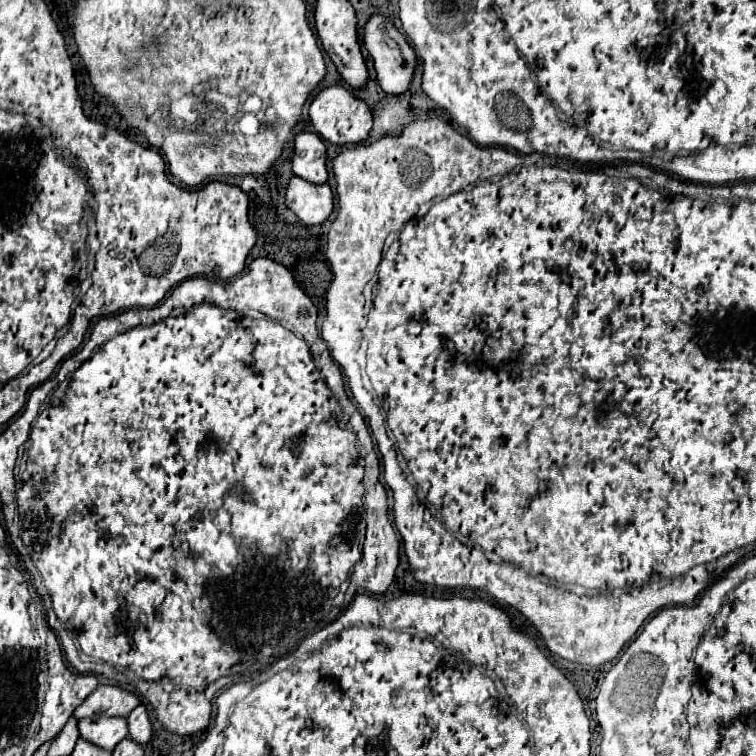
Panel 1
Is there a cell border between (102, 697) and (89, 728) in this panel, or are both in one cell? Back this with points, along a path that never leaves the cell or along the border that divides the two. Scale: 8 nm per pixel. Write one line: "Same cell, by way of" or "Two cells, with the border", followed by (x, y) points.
Two cells, with the border (78, 720), (95, 716), (127, 718)

